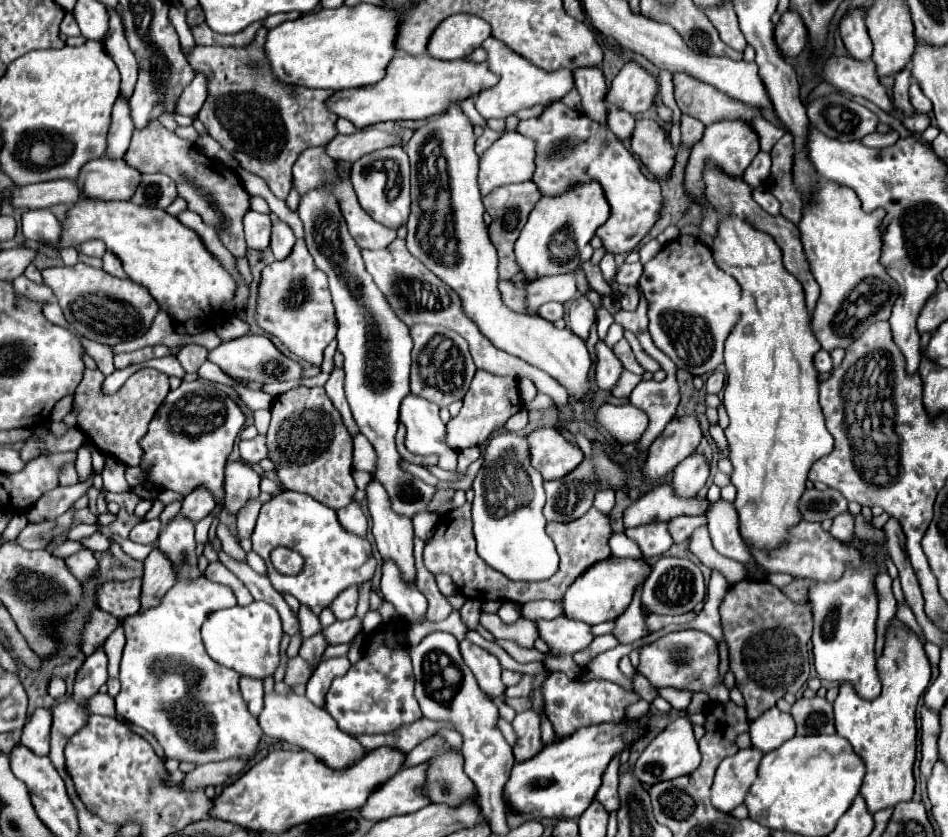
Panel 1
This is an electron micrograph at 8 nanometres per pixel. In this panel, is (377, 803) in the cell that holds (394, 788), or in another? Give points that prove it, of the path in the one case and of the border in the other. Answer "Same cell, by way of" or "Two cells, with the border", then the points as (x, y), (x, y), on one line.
Same cell, by way of (386, 795)

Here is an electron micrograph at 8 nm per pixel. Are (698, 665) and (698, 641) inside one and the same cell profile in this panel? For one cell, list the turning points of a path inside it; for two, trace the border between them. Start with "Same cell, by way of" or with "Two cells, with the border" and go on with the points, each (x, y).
Same cell, by way of (695, 653)

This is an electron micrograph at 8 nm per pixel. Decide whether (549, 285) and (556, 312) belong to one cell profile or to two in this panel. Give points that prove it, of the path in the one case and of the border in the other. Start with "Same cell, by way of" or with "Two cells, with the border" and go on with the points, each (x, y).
Two cells, with the border (536, 314), (538, 308), (540, 308), (540, 306), (543, 306), (544, 304), (547, 304), (548, 302), (556, 301), (563, 303)

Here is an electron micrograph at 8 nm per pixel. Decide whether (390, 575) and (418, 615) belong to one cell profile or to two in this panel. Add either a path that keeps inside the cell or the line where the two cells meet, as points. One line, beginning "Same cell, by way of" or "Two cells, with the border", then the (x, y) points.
Same cell, by way of (412, 616)

